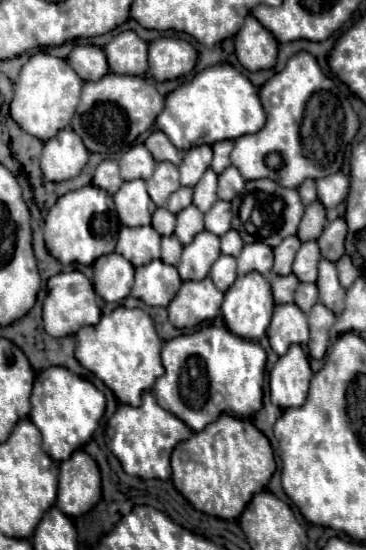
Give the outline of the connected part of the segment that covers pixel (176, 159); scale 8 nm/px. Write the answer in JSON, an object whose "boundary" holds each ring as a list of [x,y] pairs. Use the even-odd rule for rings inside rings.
{"boundary":[[[161,130],[151,132],[151,136],[145,140],[145,146],[149,148],[149,152],[153,154],[153,158],[155,158],[157,162],[167,160],[167,162],[173,162],[173,164],[177,164],[177,166],[181,164],[183,152],[177,150],[177,148],[171,144],[171,140],[169,140]]]}

